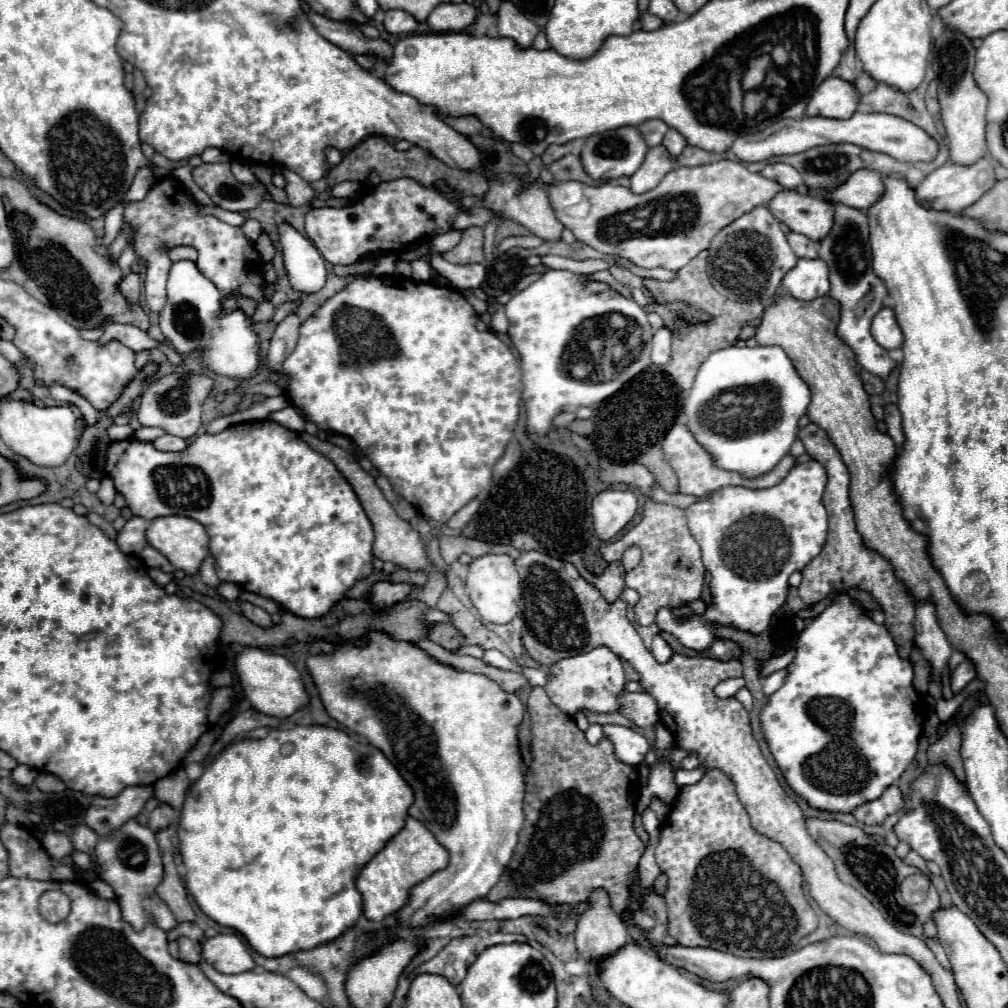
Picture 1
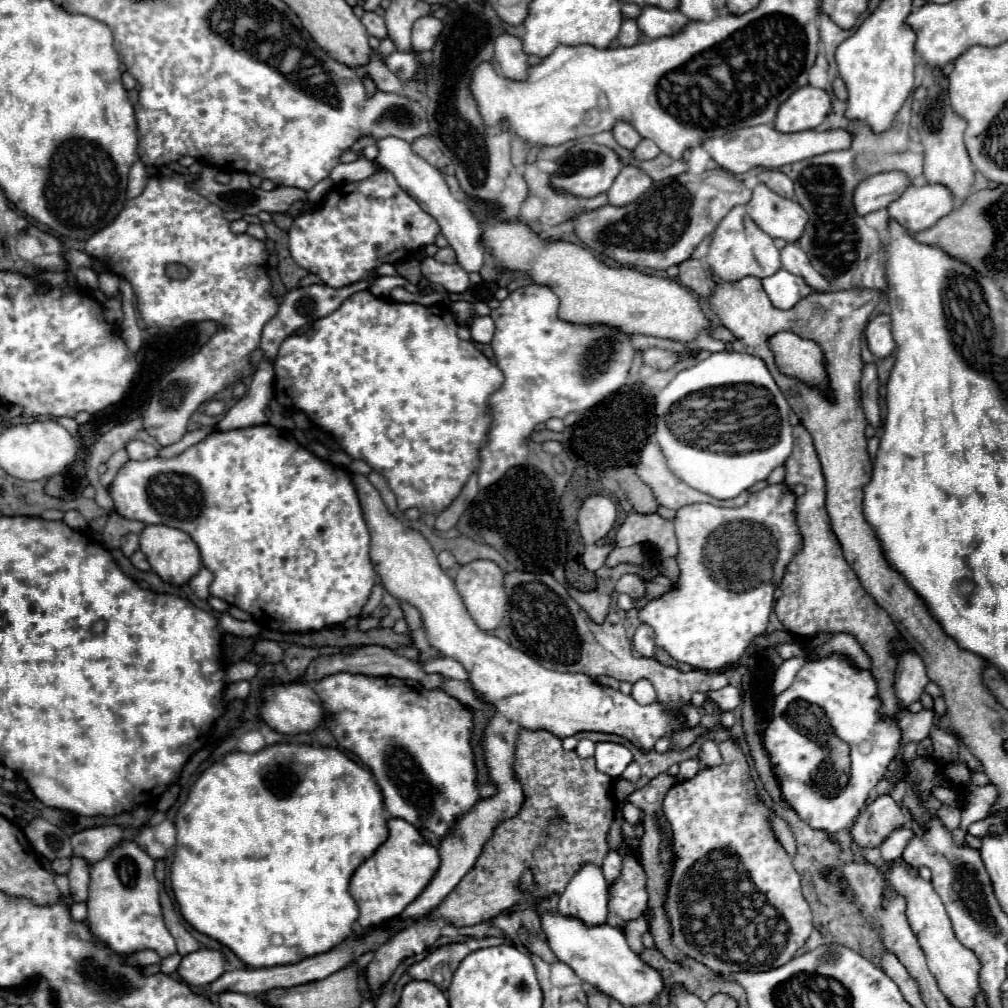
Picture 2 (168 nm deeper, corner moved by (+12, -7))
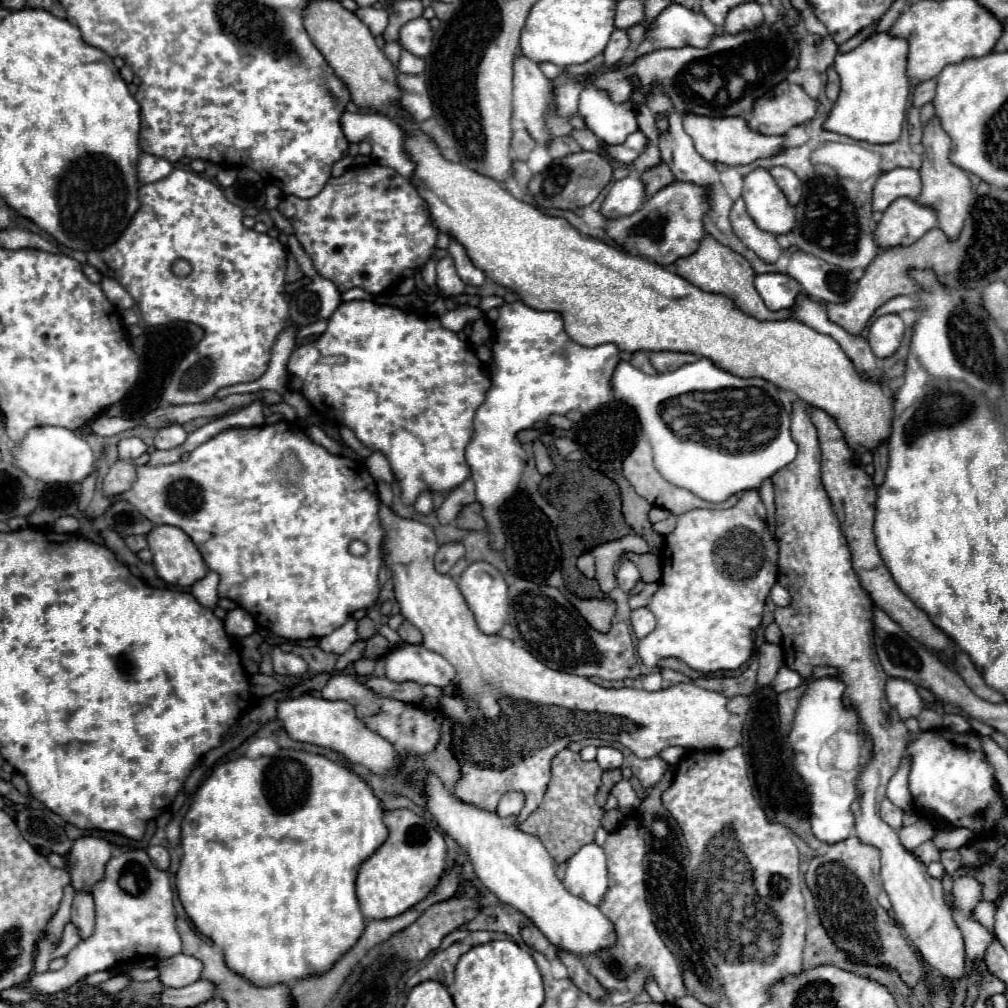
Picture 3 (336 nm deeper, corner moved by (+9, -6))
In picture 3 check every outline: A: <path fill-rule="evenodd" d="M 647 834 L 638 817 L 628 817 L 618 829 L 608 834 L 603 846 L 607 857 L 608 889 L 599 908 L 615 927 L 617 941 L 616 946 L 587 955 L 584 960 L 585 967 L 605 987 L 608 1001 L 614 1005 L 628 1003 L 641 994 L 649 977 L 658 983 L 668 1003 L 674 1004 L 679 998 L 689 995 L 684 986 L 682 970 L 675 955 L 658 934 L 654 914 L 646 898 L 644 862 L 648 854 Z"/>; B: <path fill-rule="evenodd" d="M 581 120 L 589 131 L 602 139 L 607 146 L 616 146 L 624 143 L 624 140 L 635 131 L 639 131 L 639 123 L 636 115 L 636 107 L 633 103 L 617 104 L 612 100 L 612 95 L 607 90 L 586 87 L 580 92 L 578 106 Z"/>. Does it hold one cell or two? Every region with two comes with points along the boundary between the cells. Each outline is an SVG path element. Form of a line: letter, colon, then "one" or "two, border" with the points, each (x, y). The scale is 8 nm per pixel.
A: one
B: one

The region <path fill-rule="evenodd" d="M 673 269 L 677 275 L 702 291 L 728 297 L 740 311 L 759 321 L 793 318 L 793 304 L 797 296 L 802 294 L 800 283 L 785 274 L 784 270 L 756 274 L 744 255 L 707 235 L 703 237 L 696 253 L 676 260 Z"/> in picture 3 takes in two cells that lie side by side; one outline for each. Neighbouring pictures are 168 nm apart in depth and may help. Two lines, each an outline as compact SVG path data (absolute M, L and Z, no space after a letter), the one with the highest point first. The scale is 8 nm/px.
M711 236L703 237L696 253L676 260L673 269L677 275L680 275L695 287L702 289L702 291L728 297L740 311L759 321L784 321L793 318L793 308L770 311L763 299L760 298L756 286L754 286L757 274L752 264L748 262L744 255L733 251L726 245L722 245L722 243L718 243Z
M784 270L757 274L754 286L770 311L793 308L797 296L802 294L800 283Z

